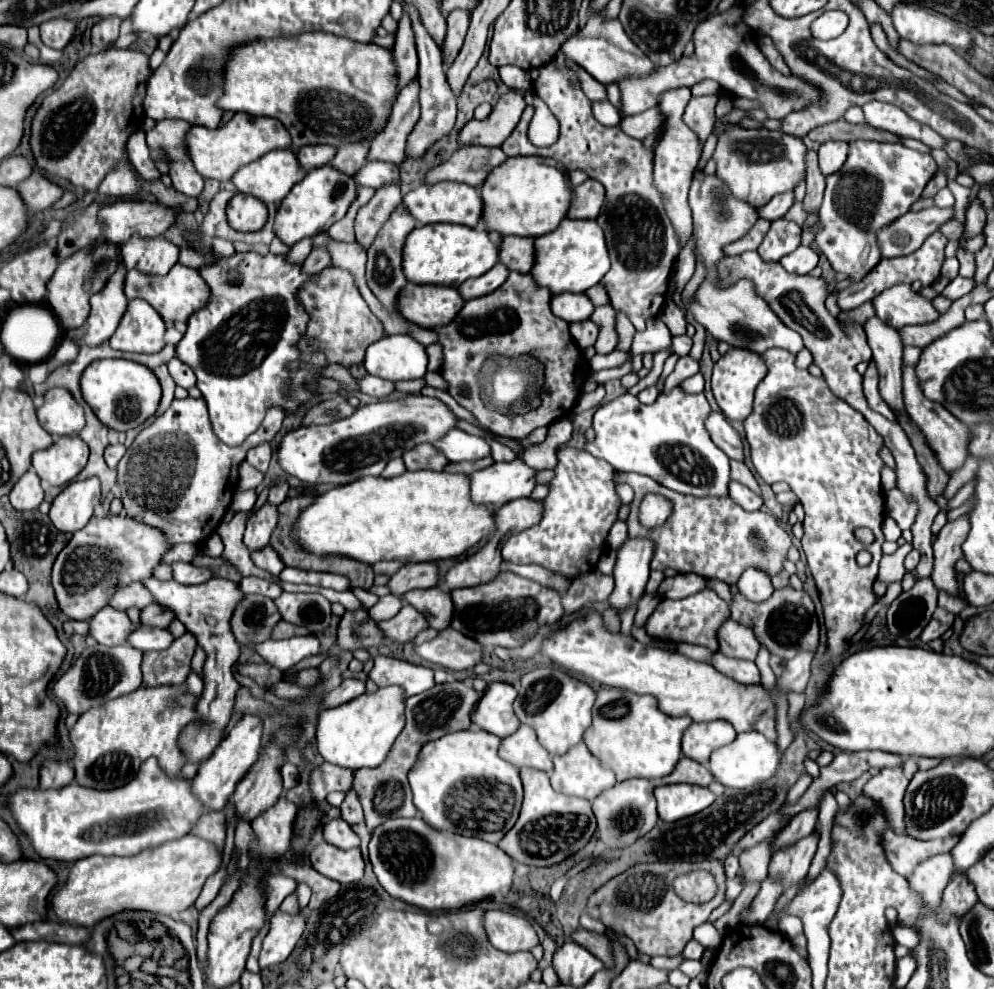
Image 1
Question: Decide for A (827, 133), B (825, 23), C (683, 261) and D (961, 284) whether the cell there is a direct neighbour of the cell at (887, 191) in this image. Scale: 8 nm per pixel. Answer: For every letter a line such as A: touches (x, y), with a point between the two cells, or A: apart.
A: touches (874, 140)
B: apart
C: apart
D: apart

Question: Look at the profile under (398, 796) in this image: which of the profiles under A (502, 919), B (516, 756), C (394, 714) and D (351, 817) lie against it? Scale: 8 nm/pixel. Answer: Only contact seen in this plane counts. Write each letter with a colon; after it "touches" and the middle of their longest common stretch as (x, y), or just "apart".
A: apart
B: apart
C: touches (393, 742)
D: touches (359, 803)

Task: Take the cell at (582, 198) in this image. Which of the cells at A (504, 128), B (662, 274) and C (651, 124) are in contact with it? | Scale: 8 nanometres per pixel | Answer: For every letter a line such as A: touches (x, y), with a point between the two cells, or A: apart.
A: apart
B: touches (604, 194)
C: apart

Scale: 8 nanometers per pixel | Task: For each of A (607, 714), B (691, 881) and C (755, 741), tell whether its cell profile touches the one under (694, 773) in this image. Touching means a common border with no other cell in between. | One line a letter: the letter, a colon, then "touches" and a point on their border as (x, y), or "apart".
A: touches (671, 772)
B: apart
C: touches (711, 772)

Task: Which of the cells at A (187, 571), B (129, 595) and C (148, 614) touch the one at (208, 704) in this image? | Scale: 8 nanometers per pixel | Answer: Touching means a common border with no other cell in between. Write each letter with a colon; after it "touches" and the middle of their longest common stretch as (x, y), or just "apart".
A: touches (190, 584)
B: touches (146, 590)
C: touches (163, 608)

